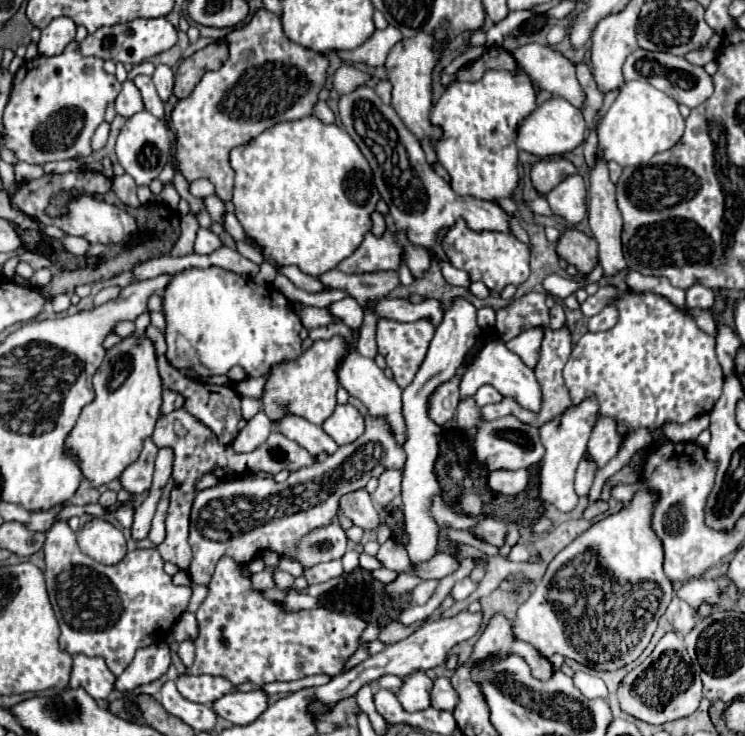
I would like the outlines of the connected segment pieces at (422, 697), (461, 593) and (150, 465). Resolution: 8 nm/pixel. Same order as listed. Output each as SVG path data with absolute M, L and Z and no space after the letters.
M416 671L416 673L408 675L404 679L404 685L402 685L400 693L396 695L400 705L404 707L404 711L414 713L414 711L428 709L432 685L434 685L434 681L424 671Z
M464 577L462 581L458 581L458 583L452 587L450 595L452 595L454 601L462 601L462 599L466 599L474 589L476 589L476 585L472 583L472 579L470 579L470 577Z
M152 439L144 441L144 449L140 457L120 475L120 483L124 489L128 489L134 497L142 495L152 485L152 473L154 473L154 459L156 459L158 447Z

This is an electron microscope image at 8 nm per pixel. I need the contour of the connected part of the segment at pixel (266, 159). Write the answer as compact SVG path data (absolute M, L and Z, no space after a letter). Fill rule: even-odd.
M314 115L278 123L246 145L232 149L230 161L236 171L234 213L266 257L276 259L280 265L296 265L302 273L318 277L350 257L372 229L370 215L380 199L372 181L372 169L352 137L336 123L322 123Z

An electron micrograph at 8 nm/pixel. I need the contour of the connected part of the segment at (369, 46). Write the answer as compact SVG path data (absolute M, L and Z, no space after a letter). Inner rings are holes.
M388 27L384 31L376 31L364 45L352 51L338 51L338 55L344 61L356 61L356 63L366 63L372 67L382 67L386 61L388 51L402 39L402 33L396 27Z

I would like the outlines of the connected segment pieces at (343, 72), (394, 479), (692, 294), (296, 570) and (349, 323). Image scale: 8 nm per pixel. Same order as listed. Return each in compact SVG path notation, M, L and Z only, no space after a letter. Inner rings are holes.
M342 65L340 69L336 69L336 73L332 77L332 85L340 93L350 93L352 89L356 89L358 85L362 85L366 81L368 81L368 75L350 65Z
M386 471L380 475L380 485L378 489L372 493L372 499L380 505L380 507L388 507L390 501L400 493L400 481L402 475L400 471Z
M694 285L686 291L686 305L690 309L708 309L714 303L714 291L704 287L704 285Z
M280 558L277 566L273 569L274 571L282 570L292 574L294 577L299 577L303 574L303 569L296 561L287 560Z
M350 297L338 301L338 303L332 303L330 305L330 311L332 315L336 315L346 327L350 327L352 331L358 331L360 325L362 325L362 319L364 319L364 309Z

